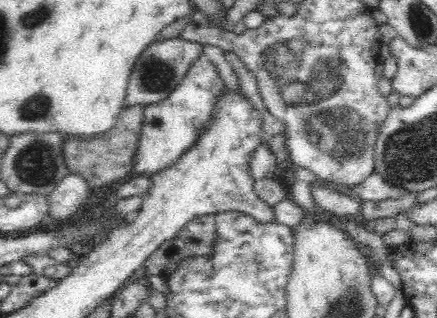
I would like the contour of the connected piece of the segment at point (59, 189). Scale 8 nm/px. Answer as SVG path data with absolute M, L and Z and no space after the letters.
M69 172L48 195L47 213L53 217L49 228L58 228L61 224L67 224L69 218L89 196L91 188L85 182L83 176Z

